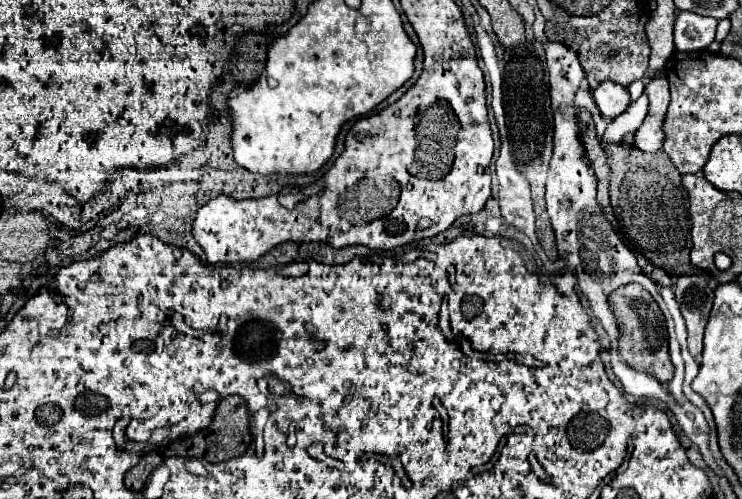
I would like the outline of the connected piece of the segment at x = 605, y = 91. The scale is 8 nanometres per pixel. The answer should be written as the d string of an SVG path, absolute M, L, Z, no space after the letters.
M610 80L602 82L594 92L592 92L600 112L604 118L616 118L618 114L624 114L630 106L630 92L622 84L614 84Z

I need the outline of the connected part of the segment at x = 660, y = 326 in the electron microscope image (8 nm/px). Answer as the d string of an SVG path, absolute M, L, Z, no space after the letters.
M628 284L628 286L620 286L610 296L610 302L612 302L616 314L620 316L620 328L622 328L622 336L620 336L620 356L634 370L654 374L658 378L658 382L664 382L664 384L670 382L670 378L674 376L674 364L670 362L670 354L668 354L666 320L664 320L662 310L658 308L656 300L642 286Z

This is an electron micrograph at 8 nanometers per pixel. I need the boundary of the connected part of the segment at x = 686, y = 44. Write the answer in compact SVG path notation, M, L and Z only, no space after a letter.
M680 12L676 16L674 26L674 40L676 50L690 52L690 50L706 50L716 36L718 20L698 16L694 12Z

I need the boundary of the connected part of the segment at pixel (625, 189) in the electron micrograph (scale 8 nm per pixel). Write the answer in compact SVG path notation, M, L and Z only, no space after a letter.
M610 144L606 146L608 166L610 166L610 204L618 222L618 236L622 242L636 254L644 254L654 266L664 268L670 276L684 276L684 274L702 274L700 268L690 264L690 250L692 250L692 236L690 236L690 202L688 192L682 186L682 176L674 168L672 160L664 150L654 154L646 154L630 144Z

